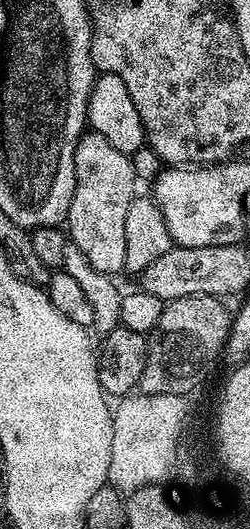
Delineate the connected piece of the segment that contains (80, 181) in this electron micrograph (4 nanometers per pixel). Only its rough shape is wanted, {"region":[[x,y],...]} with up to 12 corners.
{"region":[[83,132],[64,224],[96,270],[126,267],[133,159]]}

